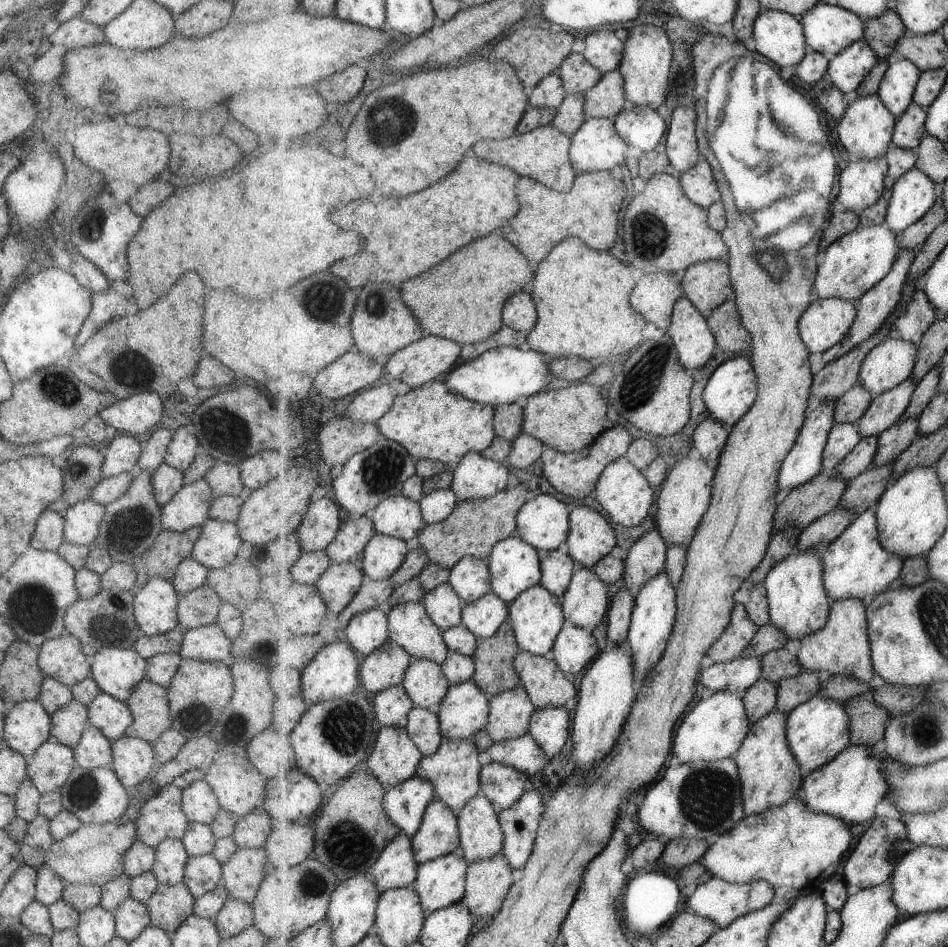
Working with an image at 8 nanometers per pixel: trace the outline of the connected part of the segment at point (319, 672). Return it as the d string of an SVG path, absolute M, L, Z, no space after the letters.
M337 640L325 645L303 669L301 694L313 705L360 691L357 686L361 686L359 684L359 660L347 640Z

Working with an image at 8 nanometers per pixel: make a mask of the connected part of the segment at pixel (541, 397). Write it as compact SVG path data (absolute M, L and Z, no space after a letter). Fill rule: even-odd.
M577 381L565 388L543 391L530 396L524 407L523 430L542 440L547 447L564 453L579 452L590 447L598 436L613 427L607 418L607 402L599 387Z

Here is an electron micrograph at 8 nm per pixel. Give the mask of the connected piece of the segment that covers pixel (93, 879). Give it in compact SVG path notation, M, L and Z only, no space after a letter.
M115 819L100 825L81 823L76 831L62 839L52 841L39 867L49 869L66 884L89 883L100 887L122 873L124 852L135 840L136 826L134 821L123 823L121 820Z

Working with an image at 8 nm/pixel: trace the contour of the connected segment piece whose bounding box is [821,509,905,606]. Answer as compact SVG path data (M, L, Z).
M870 509L860 514L821 556L824 584L832 604L853 597L862 600L867 606L899 582L905 560L891 554L881 544L878 516Z

